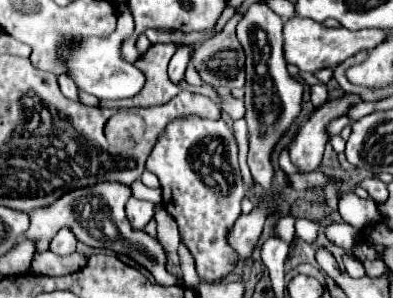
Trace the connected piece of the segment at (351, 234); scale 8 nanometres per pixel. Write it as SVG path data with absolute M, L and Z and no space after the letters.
M329 225L325 227L327 239L337 243L337 245L355 245L357 241L361 241L361 229L355 229L351 225Z

